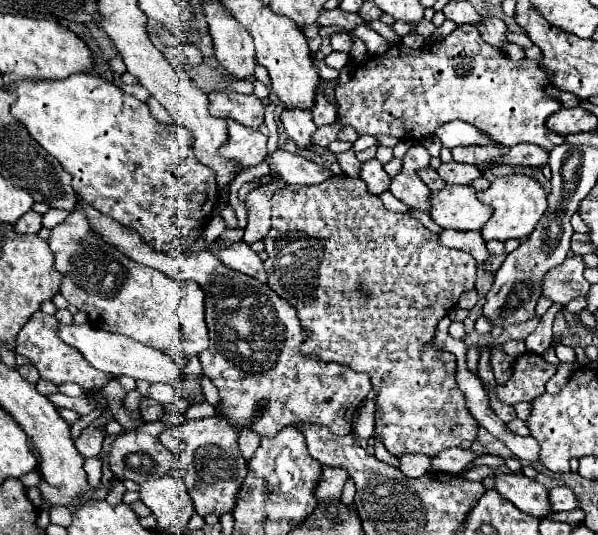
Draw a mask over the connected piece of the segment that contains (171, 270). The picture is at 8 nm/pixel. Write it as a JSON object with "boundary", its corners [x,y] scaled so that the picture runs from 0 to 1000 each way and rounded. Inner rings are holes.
{"boundary":[[[132,378],[132,385],[145,396],[152,426],[172,449],[196,460],[219,486],[226,486],[239,497],[253,497],[253,501],[259,501],[259,505],[266,505],[276,516],[293,520],[293,523],[323,523],[339,538],[339,546],[343,546],[343,598],[346,598],[346,613],[349,613],[349,654],[336,658],[333,673],[339,680],[343,703],[366,729],[366,751],[360,759],[363,774],[373,778],[393,800],[396,811],[403,811],[406,804],[423,804],[433,815],[453,819],[470,800],[490,796],[490,793],[500,793],[500,789],[547,796],[564,815],[587,811],[590,774],[604,763],[607,748],[614,744],[614,736],[620,729],[617,703],[604,699],[604,695],[590,695],[587,688],[580,688],[574,680],[554,680],[554,677],[530,673],[523,665],[507,665],[500,658],[500,639],[507,639],[507,621],[500,613],[503,606],[500,606],[497,583],[487,568],[480,568],[473,557],[460,553],[460,546],[446,531],[433,531],[433,523],[373,497],[346,467],[323,471],[323,475],[299,475],[299,479],[259,471],[249,456],[242,456],[236,449],[236,441],[226,430],[196,419],[189,407],[176,404],[176,400],[166,400],[159,389],[152,389],[139,378]],[[436,602],[440,602],[440,643],[423,643],[420,654],[406,662],[406,654],[400,654],[393,639],[400,632],[420,632],[423,621],[433,617],[426,609],[433,609]]]}

